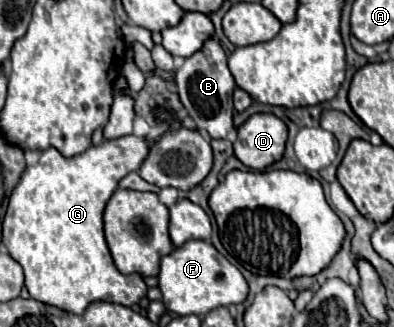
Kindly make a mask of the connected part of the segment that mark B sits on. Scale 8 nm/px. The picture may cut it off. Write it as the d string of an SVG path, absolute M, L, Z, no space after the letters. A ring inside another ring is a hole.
M216 40L206 42L198 54L186 58L176 74L176 84L180 92L180 102L188 116L194 120L196 128L206 132L210 138L226 138L232 130L232 92L236 88L234 78L226 64L226 52Z

